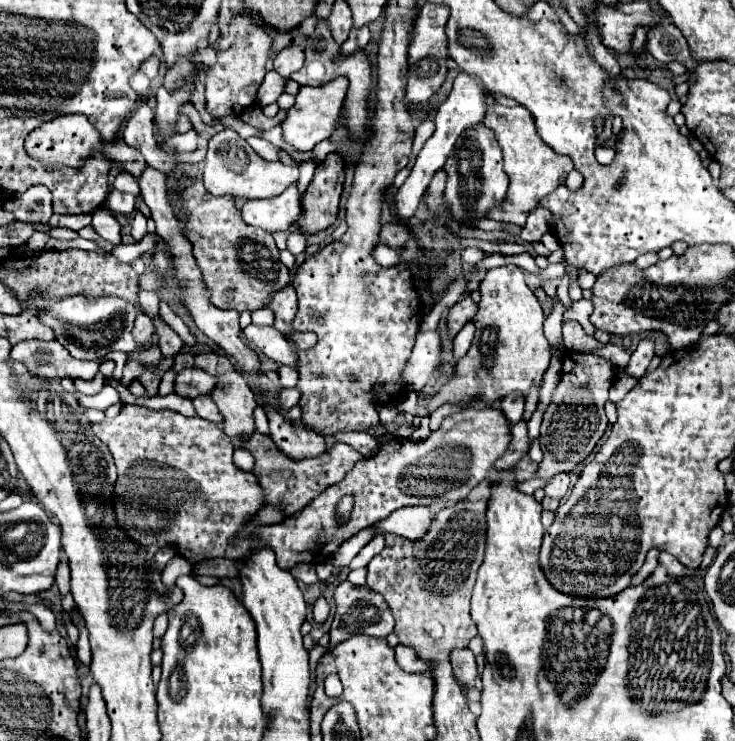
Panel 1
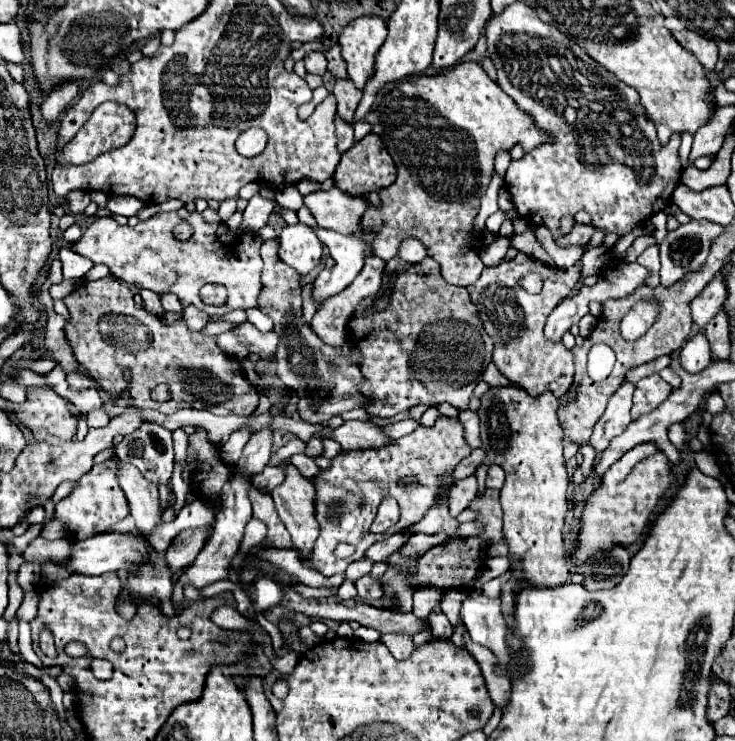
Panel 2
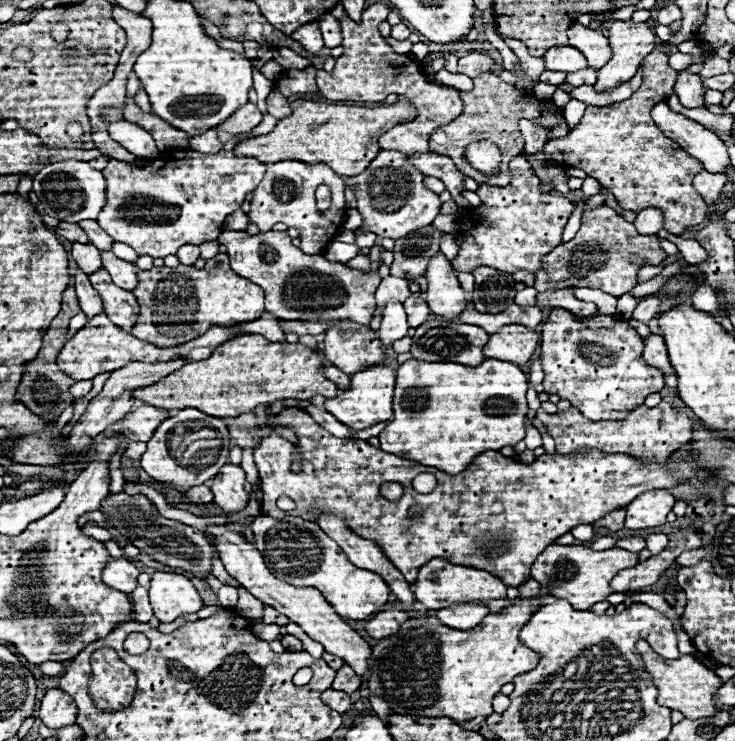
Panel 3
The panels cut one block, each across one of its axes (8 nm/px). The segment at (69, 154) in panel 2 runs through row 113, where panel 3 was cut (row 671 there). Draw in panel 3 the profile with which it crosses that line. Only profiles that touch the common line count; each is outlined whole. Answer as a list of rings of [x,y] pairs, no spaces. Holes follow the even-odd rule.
[[[104,647],[91,656],[92,678],[89,694],[98,708],[120,710],[128,706],[136,692],[136,676],[118,654],[110,647]]]

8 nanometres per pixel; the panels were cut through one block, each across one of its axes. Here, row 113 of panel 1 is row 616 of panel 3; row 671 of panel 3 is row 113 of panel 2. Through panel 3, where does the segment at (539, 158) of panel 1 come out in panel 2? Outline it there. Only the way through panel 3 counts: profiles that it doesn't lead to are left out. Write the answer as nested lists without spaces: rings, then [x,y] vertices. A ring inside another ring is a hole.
[[[460,62],[458,66],[444,70],[436,76],[420,76],[408,82],[414,84],[414,92],[402,92],[408,100],[402,104],[390,104],[390,94],[368,112],[368,122],[372,124],[372,134],[378,134],[396,164],[396,180],[380,188],[380,206],[374,206],[366,200],[366,212],[360,220],[360,228],[366,234],[372,234],[372,252],[382,258],[394,258],[400,242],[408,236],[416,236],[432,256],[442,266],[442,276],[448,284],[470,286],[480,278],[484,270],[482,260],[478,258],[480,242],[468,244],[468,236],[472,232],[472,218],[478,212],[480,198],[484,196],[492,176],[494,176],[494,156],[502,150],[512,150],[514,146],[522,146],[524,152],[538,148],[544,142],[552,142],[554,136],[536,126],[532,114],[520,110],[520,106],[502,90],[488,74],[482,70],[478,62]],[[424,100],[424,102],[422,102]],[[468,244],[468,252],[460,258],[462,248]]]

